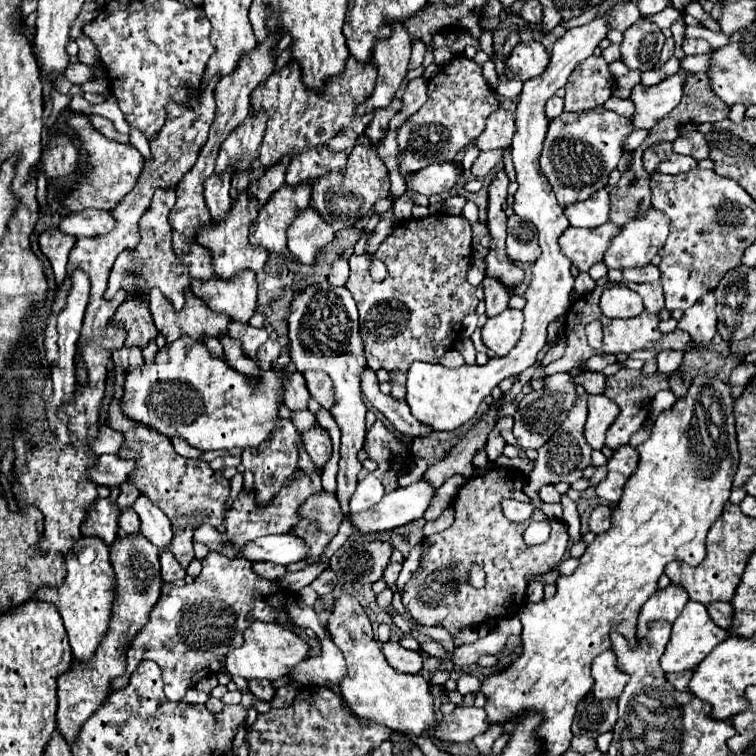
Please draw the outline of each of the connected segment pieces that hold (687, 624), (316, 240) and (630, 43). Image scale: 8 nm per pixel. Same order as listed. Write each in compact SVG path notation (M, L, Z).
M689 601L681 613L681 617L673 623L673 635L671 641L661 657L661 665L667 673L681 673L687 669L695 669L719 643L727 639L727 631L721 629L707 613L705 605L699 605L697 601Z
M311 207L293 221L287 237L289 251L303 263L315 265L323 249L333 241L333 229Z
M641 17L625 31L625 39L621 43L621 61L625 61L629 69L649 71L655 67L663 43L665 35L659 25Z

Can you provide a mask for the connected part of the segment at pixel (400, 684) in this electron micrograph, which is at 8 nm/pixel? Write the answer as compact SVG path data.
M341 595L341 597L335 601L335 609L333 609L331 617L329 617L327 629L329 629L329 633L331 633L333 643L335 643L335 645L343 651L343 655L345 655L349 673L347 673L347 679L343 679L339 687L341 687L341 693L343 693L345 701L349 703L351 711L353 711L357 717L361 717L361 719L371 719L371 721L377 721L377 723L387 725L387 727L393 729L393 731L403 731L403 733L411 733L411 735L417 735L417 737L419 737L421 733L425 733L425 731L431 733L431 731L435 729L435 725L437 725L435 709L433 709L433 701L435 701L435 699L433 699L429 681L427 681L423 675L399 673L399 671L395 671L395 669L387 663L387 659L385 659L385 655L383 655L379 643L373 639L371 621L369 621L365 609L359 605L359 601L357 601L355 597L351 597L351 595Z

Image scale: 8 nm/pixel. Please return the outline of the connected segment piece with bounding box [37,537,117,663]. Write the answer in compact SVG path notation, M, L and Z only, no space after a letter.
M81 537L75 543L75 549L71 549L71 553L65 557L65 567L67 567L65 583L59 589L43 587L39 589L37 597L39 601L47 601L57 607L59 615L63 617L75 659L79 663L89 663L109 631L113 603L117 595L115 593L117 577L109 559L109 549L97 537Z

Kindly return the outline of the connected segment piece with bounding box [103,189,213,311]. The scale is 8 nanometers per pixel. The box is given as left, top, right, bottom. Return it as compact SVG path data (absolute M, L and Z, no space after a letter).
M163 189L155 191L149 211L139 221L141 241L135 249L125 249L117 257L109 273L109 285L103 293L105 299L113 299L119 289L123 289L127 295L133 295L133 297L147 297L149 291L157 287L161 289L163 297L173 303L175 311L181 311L185 305L185 291L191 287L191 281L195 279L209 281L213 277L211 257L207 257L207 251L201 245L195 243L191 253L187 253L183 261L175 257L171 247L171 225L169 225L169 211L173 209L173 205L175 205L175 191L163 191Z

